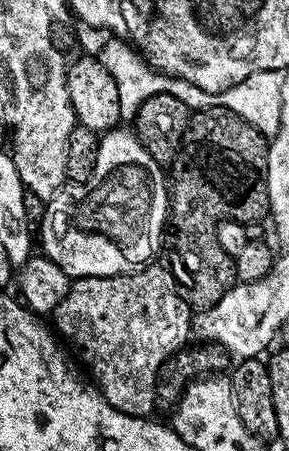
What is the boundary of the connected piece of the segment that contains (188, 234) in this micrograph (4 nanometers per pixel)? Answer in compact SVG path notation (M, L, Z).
M225 107L194 110L181 138L181 150L167 171L167 266L177 284L179 297L198 312L216 305L238 282L234 256L228 255L223 245L219 245L217 227L228 219L253 225L256 219L269 215L269 143L254 127L232 135L229 131L236 127L239 127L237 116Z

